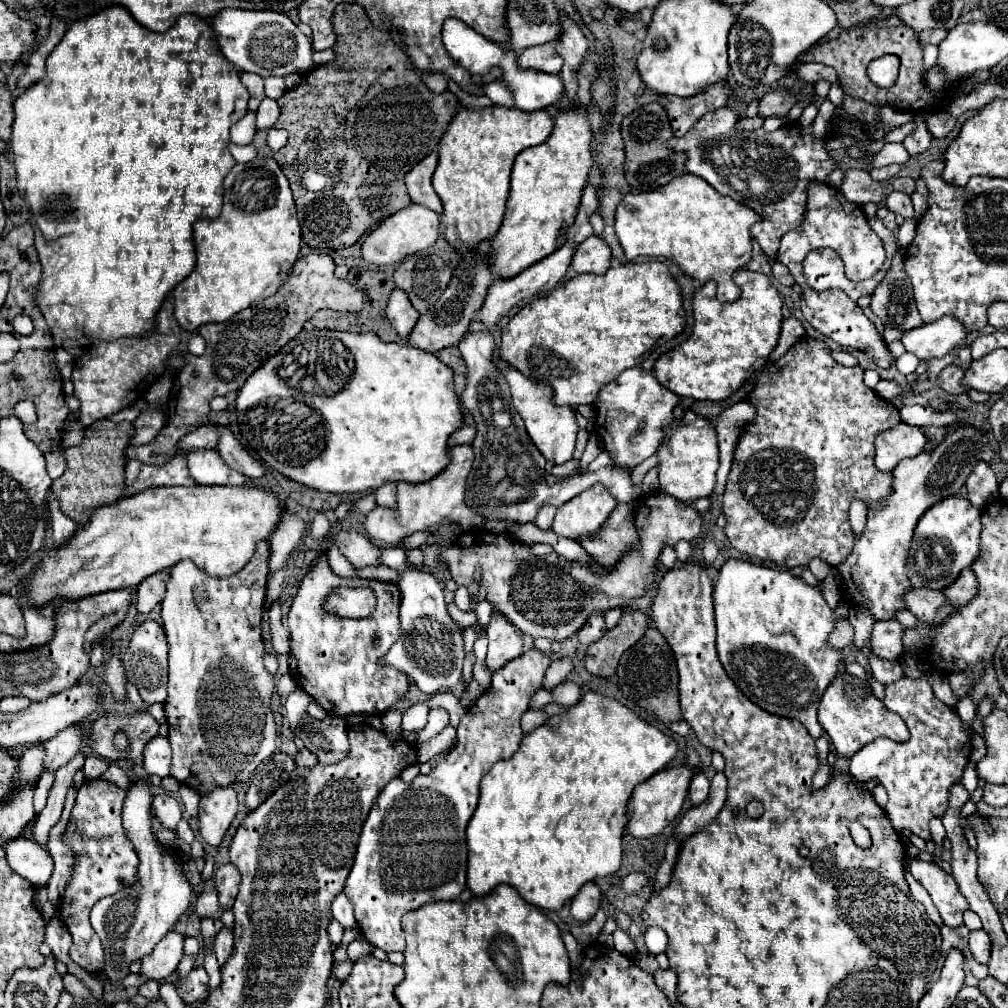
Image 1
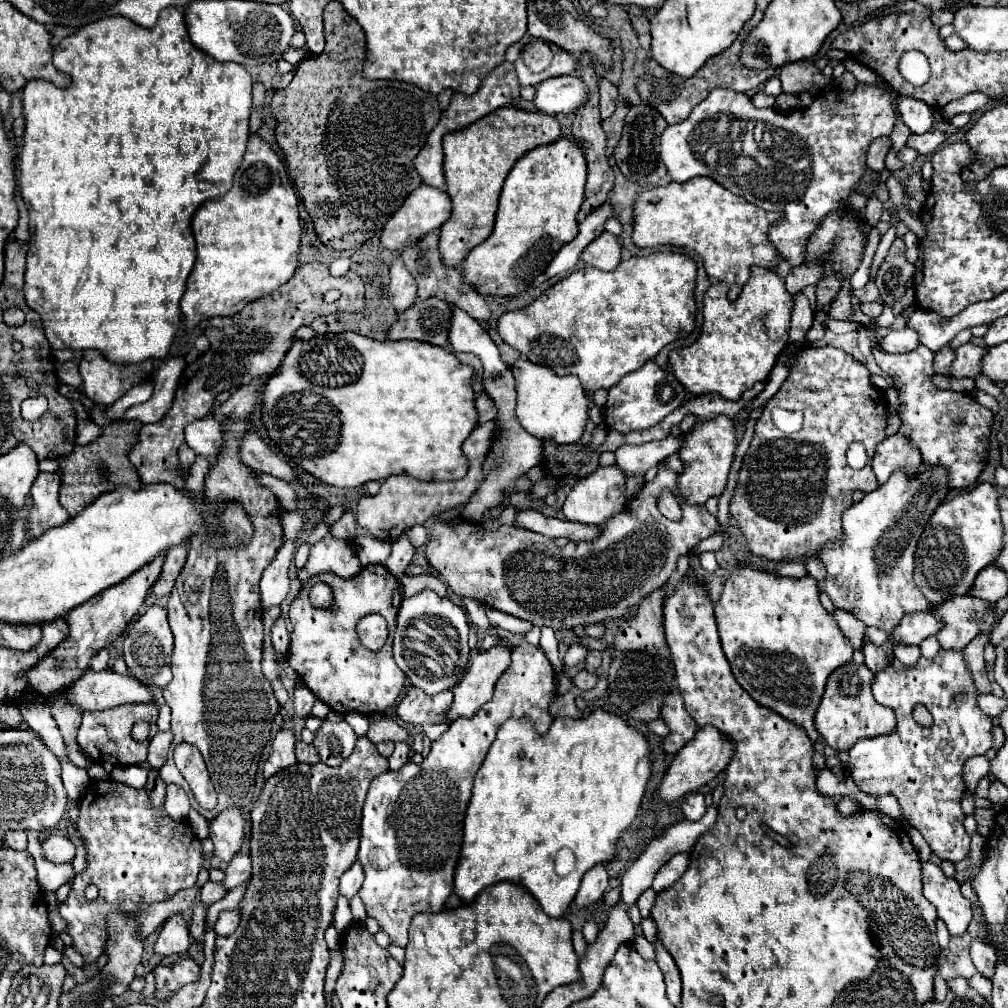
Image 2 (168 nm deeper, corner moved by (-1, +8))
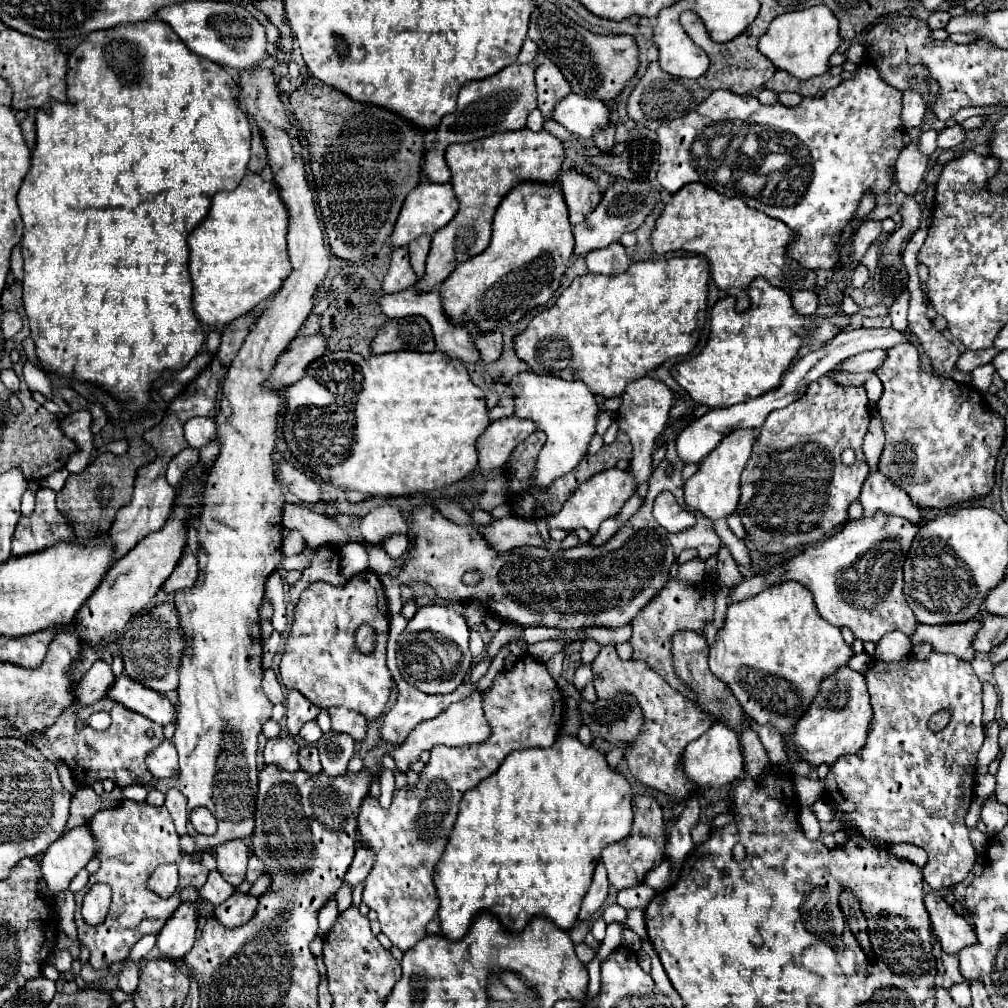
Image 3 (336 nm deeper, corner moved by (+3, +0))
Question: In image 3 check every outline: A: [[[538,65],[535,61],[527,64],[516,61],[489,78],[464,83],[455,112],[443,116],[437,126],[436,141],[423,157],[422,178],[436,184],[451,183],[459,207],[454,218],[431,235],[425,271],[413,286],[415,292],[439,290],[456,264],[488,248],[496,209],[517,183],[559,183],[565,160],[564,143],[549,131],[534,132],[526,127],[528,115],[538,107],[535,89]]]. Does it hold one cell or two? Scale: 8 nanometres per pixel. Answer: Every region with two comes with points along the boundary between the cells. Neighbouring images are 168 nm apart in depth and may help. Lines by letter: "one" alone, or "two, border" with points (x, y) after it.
A: two, border (526, 128), (497, 131), (483, 138), (453, 143), (444, 154), (451, 182)

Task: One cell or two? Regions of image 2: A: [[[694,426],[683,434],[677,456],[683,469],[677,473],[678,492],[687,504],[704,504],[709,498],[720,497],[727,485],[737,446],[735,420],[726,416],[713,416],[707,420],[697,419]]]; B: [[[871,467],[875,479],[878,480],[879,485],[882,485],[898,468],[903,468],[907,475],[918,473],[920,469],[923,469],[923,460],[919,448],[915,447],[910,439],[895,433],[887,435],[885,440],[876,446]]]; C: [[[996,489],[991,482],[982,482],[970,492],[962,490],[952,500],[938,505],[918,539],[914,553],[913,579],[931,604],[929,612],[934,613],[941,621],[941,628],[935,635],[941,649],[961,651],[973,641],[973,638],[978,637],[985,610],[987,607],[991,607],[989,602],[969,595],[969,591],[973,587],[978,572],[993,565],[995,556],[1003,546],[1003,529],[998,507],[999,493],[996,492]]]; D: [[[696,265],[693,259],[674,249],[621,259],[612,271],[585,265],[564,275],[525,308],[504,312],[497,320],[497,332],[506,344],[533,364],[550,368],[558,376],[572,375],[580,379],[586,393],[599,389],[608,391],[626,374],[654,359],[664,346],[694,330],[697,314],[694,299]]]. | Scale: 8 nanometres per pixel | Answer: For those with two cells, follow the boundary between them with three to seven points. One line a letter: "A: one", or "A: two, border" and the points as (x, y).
A: one
B: one
C: two, border (968, 595), (954, 594), (943, 602), (931, 606)
D: one

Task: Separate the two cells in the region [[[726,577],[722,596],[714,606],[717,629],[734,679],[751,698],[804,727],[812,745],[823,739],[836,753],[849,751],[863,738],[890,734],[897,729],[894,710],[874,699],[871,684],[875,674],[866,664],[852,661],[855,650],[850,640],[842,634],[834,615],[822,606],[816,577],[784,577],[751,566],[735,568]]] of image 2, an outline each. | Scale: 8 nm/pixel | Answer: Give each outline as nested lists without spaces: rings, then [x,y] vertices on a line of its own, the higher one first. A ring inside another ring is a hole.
[[[751,566],[735,568],[726,577],[722,596],[715,603],[714,612],[721,647],[734,679],[758,704],[804,727],[807,736],[811,738],[811,744],[817,744],[821,736],[815,728],[814,718],[828,677],[839,666],[851,662],[855,651],[850,640],[842,634],[834,615],[822,606],[819,581],[813,575],[784,577]]]
[[[847,662],[839,666],[828,677],[824,695],[814,718],[814,725],[821,739],[836,753],[849,751],[858,740],[890,734],[897,729],[897,715],[892,708],[878,704],[874,699],[871,684],[875,674],[866,664]]]

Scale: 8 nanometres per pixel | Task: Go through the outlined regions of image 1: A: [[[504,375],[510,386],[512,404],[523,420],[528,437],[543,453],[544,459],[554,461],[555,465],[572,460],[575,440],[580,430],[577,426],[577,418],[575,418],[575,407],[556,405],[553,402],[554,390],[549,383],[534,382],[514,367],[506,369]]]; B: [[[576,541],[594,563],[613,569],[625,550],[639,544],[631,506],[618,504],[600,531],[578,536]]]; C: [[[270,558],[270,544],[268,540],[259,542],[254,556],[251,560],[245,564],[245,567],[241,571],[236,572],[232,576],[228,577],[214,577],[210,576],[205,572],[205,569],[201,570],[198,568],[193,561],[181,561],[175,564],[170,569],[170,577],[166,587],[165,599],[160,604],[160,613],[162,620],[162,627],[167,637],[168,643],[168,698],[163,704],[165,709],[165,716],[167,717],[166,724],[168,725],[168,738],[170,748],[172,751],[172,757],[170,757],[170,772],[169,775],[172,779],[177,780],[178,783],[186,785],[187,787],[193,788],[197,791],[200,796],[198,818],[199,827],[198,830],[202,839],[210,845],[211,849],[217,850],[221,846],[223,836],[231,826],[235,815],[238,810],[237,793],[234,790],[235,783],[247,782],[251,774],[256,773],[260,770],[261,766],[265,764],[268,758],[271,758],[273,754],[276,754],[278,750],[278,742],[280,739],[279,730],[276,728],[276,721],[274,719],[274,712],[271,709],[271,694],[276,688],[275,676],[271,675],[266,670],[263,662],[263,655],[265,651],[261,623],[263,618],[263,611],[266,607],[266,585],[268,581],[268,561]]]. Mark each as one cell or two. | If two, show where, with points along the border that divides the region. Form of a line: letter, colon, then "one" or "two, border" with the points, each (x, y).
A: one
B: one
C: two, border (233, 786), (217, 787), (211, 793), (200, 797)

